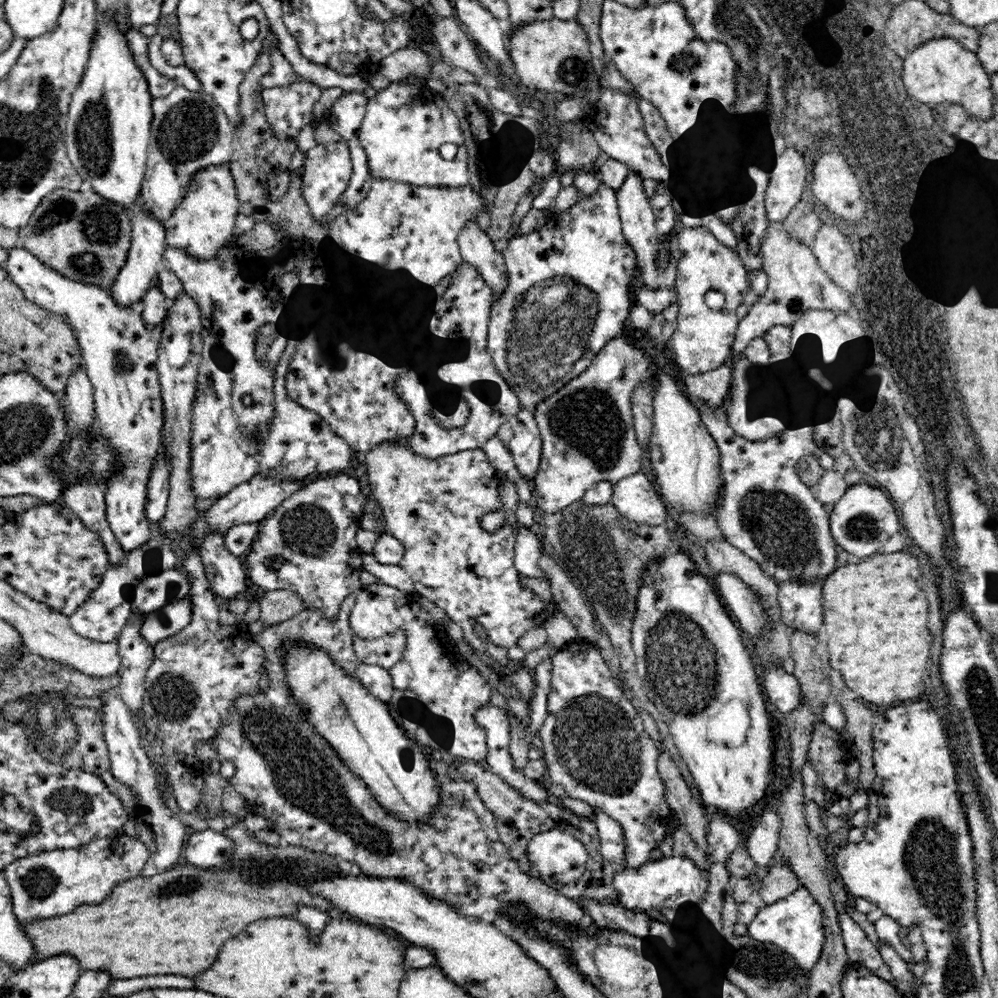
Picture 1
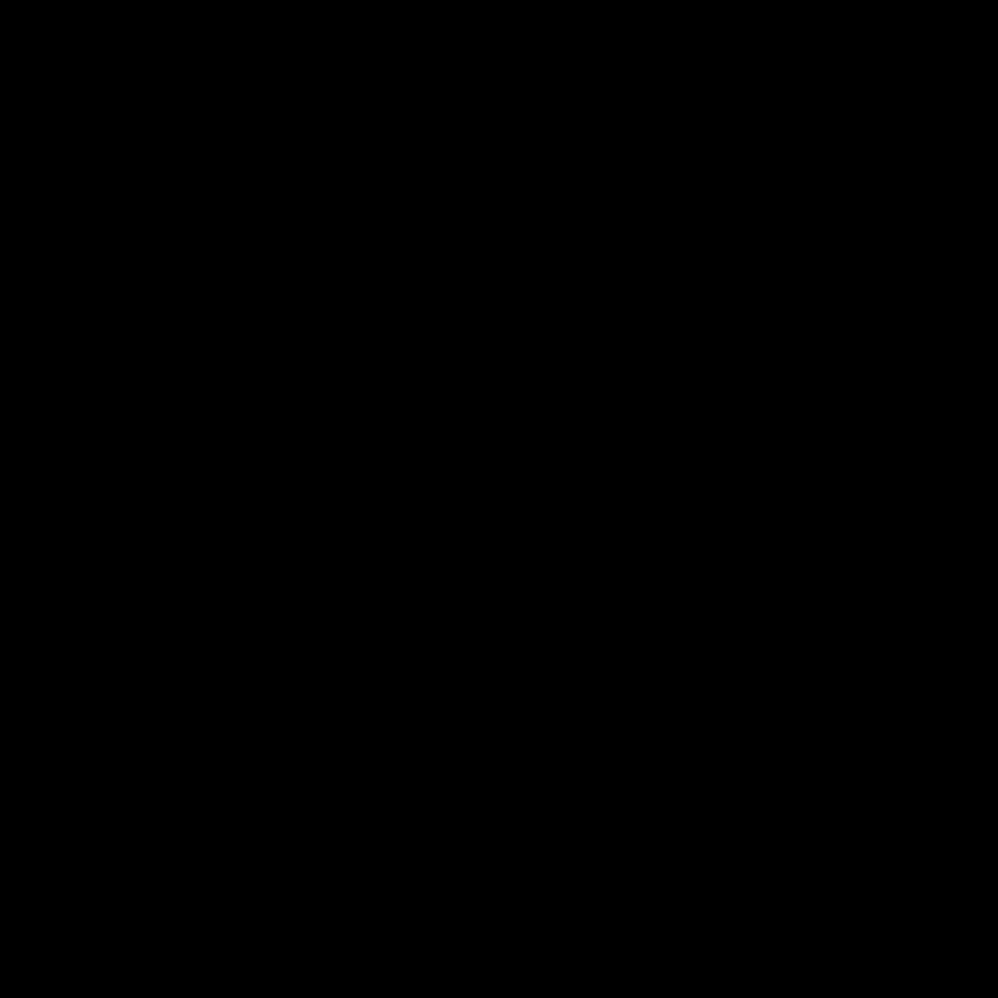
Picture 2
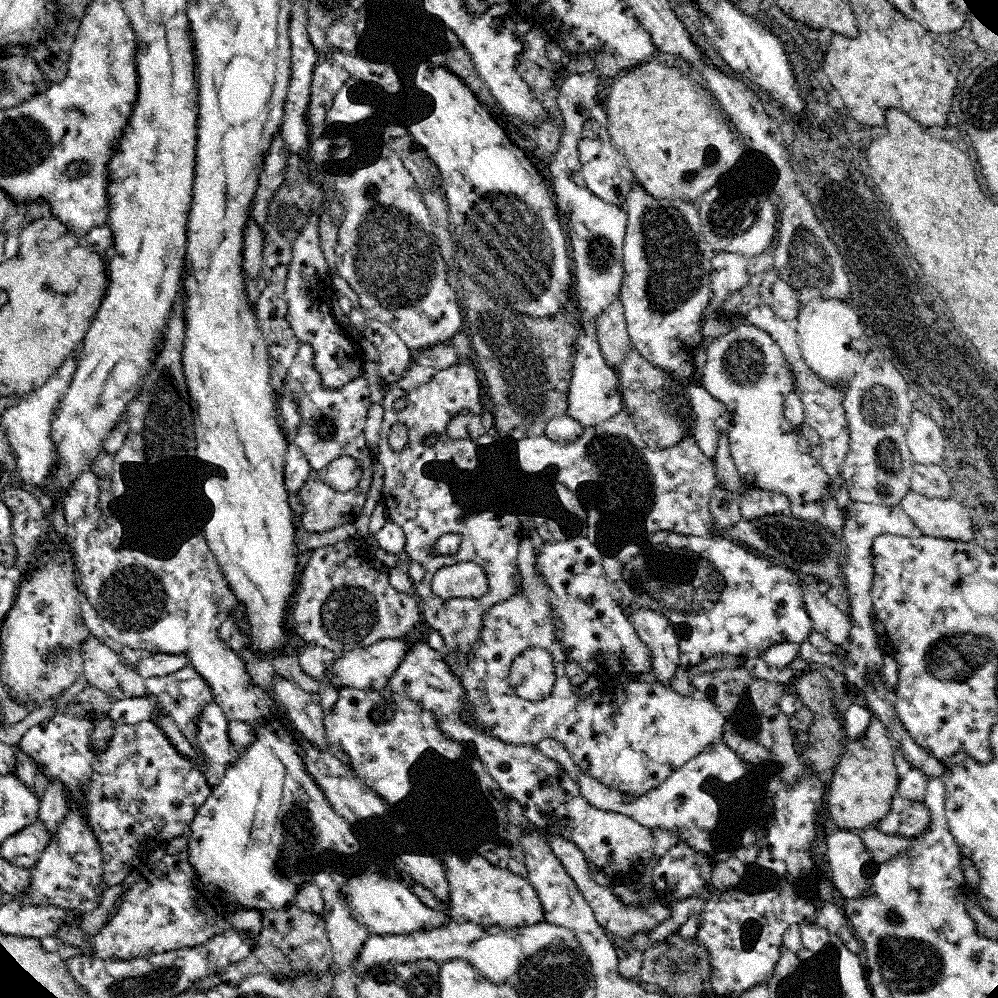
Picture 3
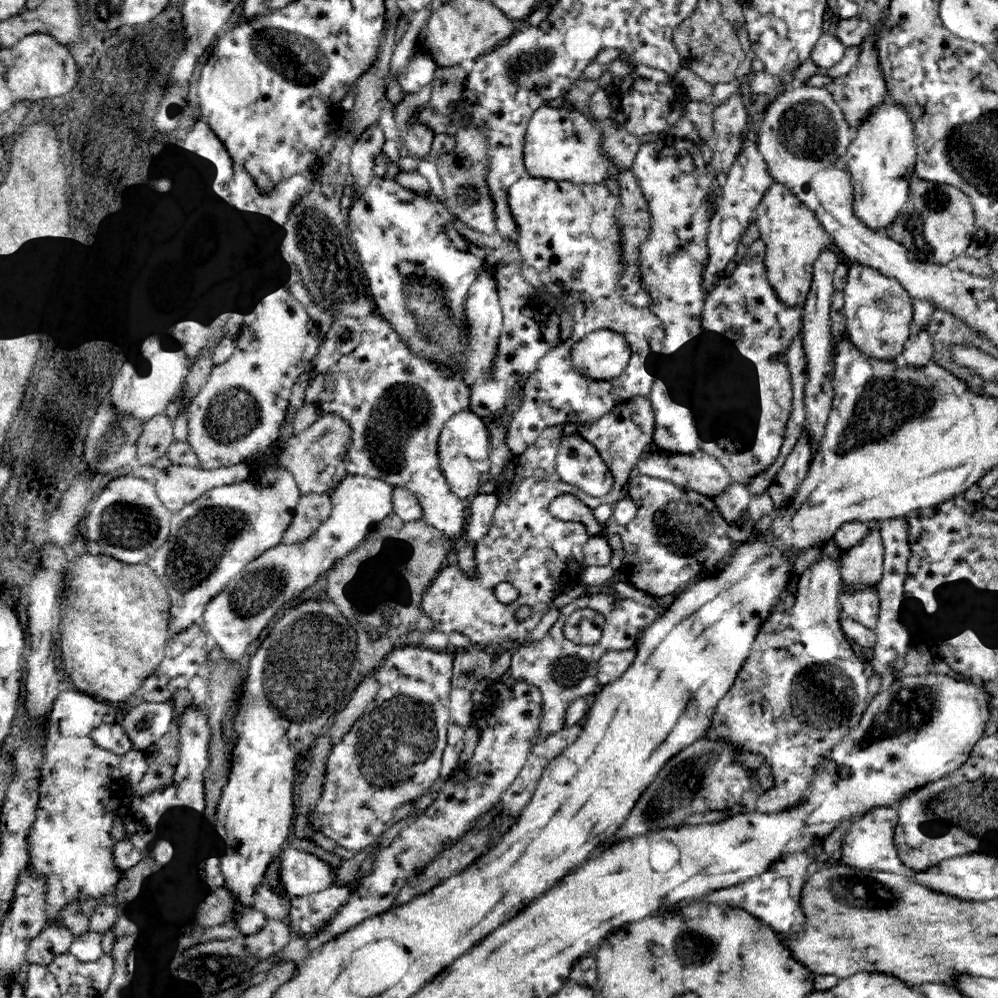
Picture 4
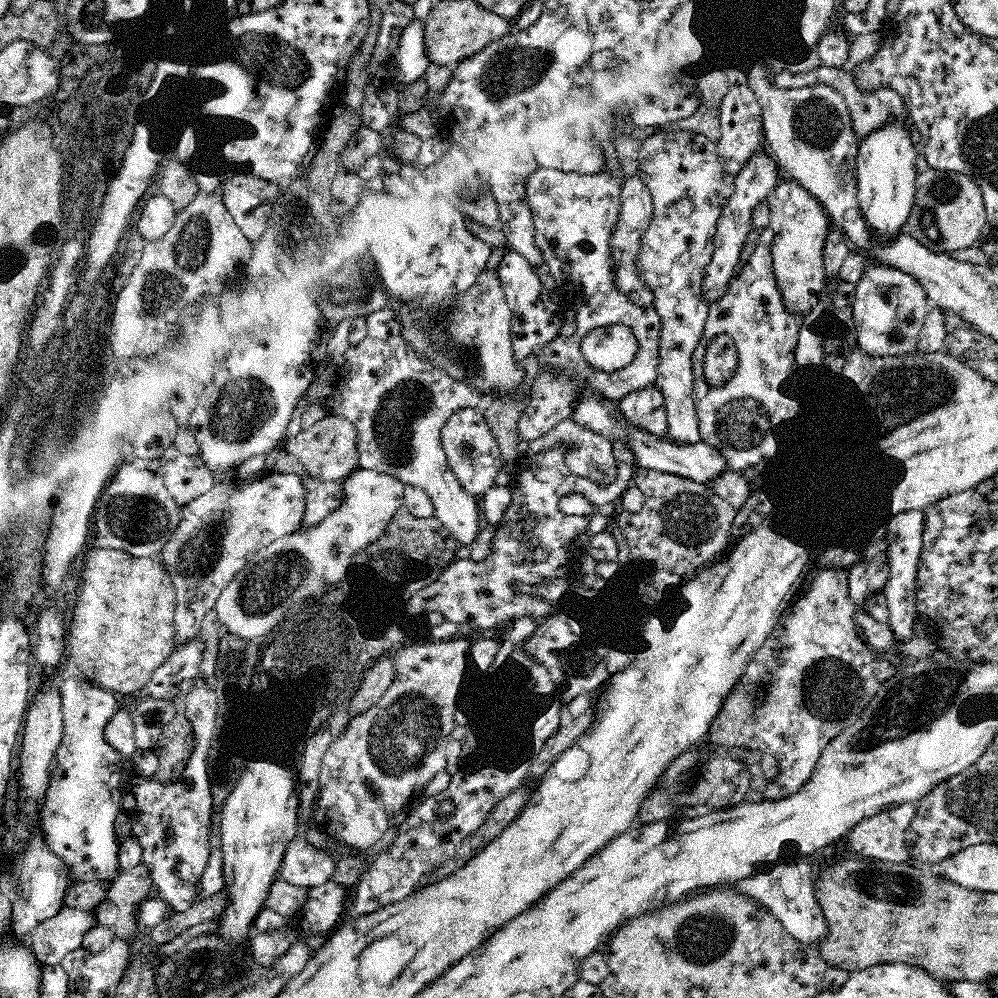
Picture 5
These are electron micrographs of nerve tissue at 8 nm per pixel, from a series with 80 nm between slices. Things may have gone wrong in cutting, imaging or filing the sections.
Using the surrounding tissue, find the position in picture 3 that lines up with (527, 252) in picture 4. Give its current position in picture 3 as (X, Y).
(659, 689)

